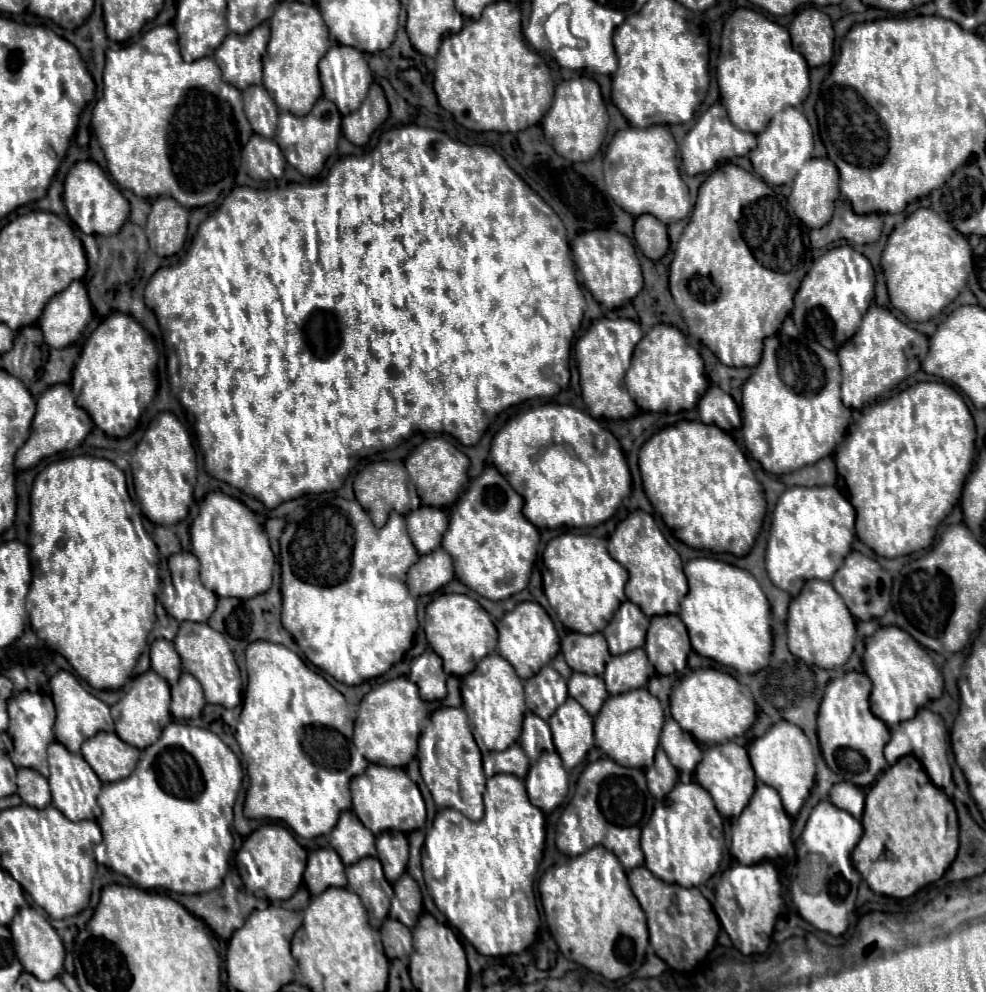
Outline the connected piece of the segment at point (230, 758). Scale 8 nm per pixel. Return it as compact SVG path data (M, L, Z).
M173 721L164 728L160 740L156 744L152 744L150 748L142 750L142 756L138 760L138 768L128 776L122 778L118 782L110 782L102 786L102 792L98 796L98 804L102 808L102 816L98 820L100 828L102 828L103 841L94 848L94 857L97 863L112 868L118 874L128 876L134 884L138 884L144 890L150 888L164 888L170 892L178 892L178 894L202 894L208 890L214 890L218 886L222 886L224 877L229 871L229 859L233 852L233 836L232 821L234 800L236 800L236 792L240 790L242 784L242 766L240 760L236 758L236 754L210 730L187 724L186 722Z

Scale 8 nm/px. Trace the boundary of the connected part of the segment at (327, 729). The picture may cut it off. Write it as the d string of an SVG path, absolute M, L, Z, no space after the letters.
M264 640L250 644L246 648L246 670L248 670L248 686L246 686L246 694L244 694L242 714L240 714L240 720L236 726L236 740L240 744L242 758L246 762L246 772L250 778L250 788L246 792L246 802L244 802L244 816L246 818L280 818L300 838L316 838L316 836L328 834L334 828L334 824L338 822L340 812L350 810L350 780L354 776L362 774L368 766L368 760L354 748L354 742L352 742L354 723L358 716L360 703L353 705L346 702L346 698L334 686L330 686L320 674L316 674L312 668L308 668L308 664L298 654L294 654L292 650L288 650L282 644L272 644L272 642L264 642Z

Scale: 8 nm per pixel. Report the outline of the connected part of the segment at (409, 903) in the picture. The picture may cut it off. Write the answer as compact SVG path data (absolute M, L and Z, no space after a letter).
M402 874L398 882L394 882L394 898L392 898L392 910L390 916L412 928L422 912L422 894L408 874Z

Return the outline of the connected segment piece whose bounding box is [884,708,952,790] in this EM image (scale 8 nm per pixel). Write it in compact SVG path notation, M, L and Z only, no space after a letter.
M920 708L916 718L890 728L890 742L884 748L886 762L893 765L894 762L898 761L898 758L902 758L906 754L913 754L922 762L922 766L928 772L934 786L940 786L940 790L952 788L952 770L950 770L950 764L948 764L948 756L946 756L946 726L944 726L944 720L938 714L930 712L928 708Z

